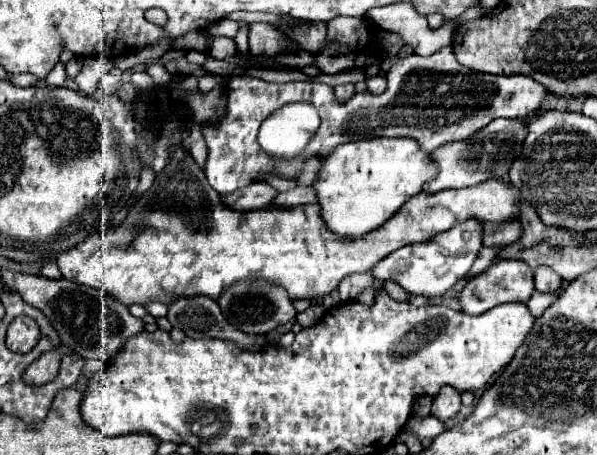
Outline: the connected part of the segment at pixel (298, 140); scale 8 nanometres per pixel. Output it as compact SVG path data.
M289 103L261 123L259 145L273 159L293 161L311 143L320 124L311 103Z

